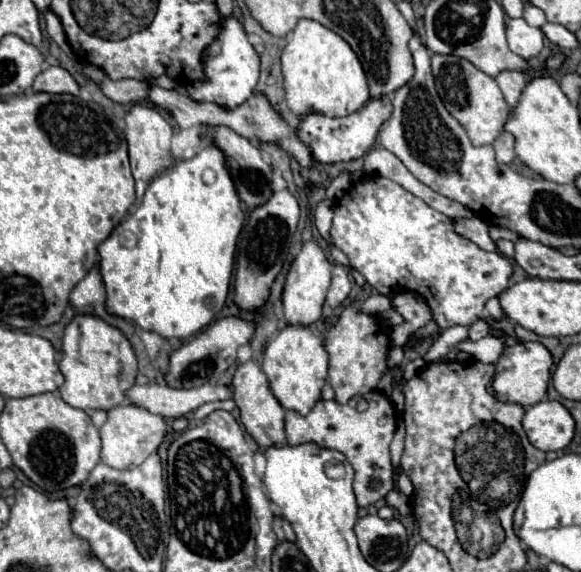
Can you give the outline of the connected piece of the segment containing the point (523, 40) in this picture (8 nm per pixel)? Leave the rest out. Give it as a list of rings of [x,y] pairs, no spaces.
[[[509,19],[507,21],[507,43],[509,49],[523,59],[531,59],[543,49],[543,33],[537,27],[525,23],[525,19]]]

